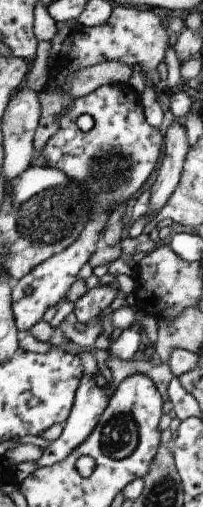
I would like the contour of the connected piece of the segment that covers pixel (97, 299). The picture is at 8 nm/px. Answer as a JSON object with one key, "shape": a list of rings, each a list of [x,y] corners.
{"shape":[[[102,285],[88,289],[77,301],[72,309],[77,321],[90,325],[93,317],[109,306],[115,299],[115,288],[112,285]]]}

